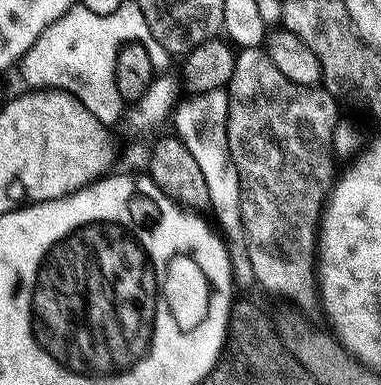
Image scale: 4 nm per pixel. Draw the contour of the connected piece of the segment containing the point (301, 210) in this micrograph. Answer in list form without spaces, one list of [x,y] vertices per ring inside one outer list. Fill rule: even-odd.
[[[262,47],[238,49],[233,66],[233,78],[229,78],[225,91],[227,93],[227,154],[239,176],[239,209],[246,236],[245,248],[247,248],[248,258],[251,259],[251,272],[255,275],[256,282],[265,291],[272,292],[277,299],[284,300],[285,303],[292,304],[303,312],[318,313],[321,308],[321,297],[317,287],[317,237],[323,218],[323,209],[331,195],[333,181],[336,179],[336,161],[333,159],[331,142],[335,125],[341,120],[340,105],[335,97],[330,96],[322,87],[305,88],[300,84],[289,82],[289,78],[285,78],[285,74],[281,74],[281,70],[273,66],[273,62]]]

